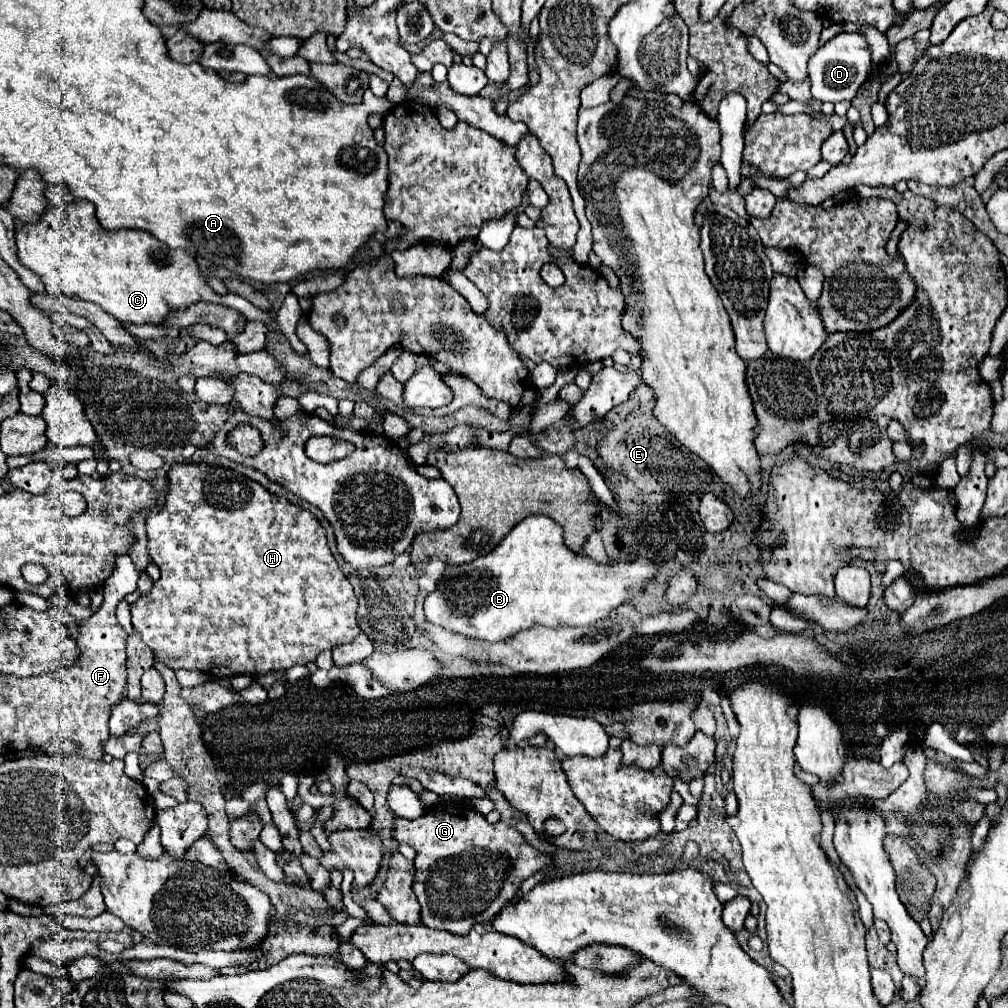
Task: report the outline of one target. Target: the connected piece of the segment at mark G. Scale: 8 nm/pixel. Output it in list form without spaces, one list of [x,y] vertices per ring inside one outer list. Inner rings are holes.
[[[438,804],[416,820],[396,820],[394,838],[416,850],[414,894],[422,906],[422,924],[438,930],[450,930],[452,934],[468,934],[468,930],[476,924],[490,924],[490,918],[494,918],[494,914],[498,914],[498,910],[516,896],[526,878],[554,862],[554,856],[528,844],[516,828],[504,824],[502,820],[488,824],[486,818],[468,804]]]

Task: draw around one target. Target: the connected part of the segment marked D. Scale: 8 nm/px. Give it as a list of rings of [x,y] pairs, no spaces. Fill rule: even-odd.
[[[840,32],[826,44],[822,44],[814,56],[808,62],[808,74],[812,82],[812,96],[820,102],[842,102],[842,100],[852,100],[858,92],[858,88],[864,84],[868,78],[868,70],[872,66],[870,50],[860,34],[848,34]]]

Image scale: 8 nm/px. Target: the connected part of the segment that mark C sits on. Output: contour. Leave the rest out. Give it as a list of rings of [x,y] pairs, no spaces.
[[[74,200],[62,206],[48,206],[36,224],[14,220],[14,238],[16,238],[16,256],[22,266],[30,268],[40,276],[50,296],[66,294],[70,298],[80,298],[98,304],[104,312],[112,314],[120,322],[130,324],[160,324],[170,310],[190,306],[196,302],[214,302],[238,310],[247,321],[262,321],[267,324],[267,313],[256,308],[238,294],[216,294],[210,290],[206,280],[200,276],[196,260],[186,254],[182,248],[168,248],[158,238],[144,230],[104,230],[96,216],[94,204],[88,200]]]

